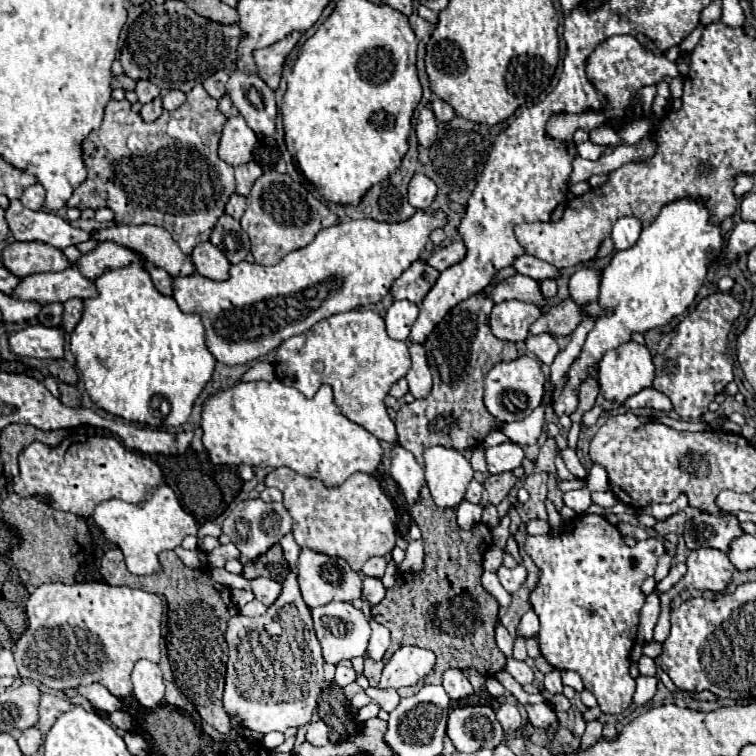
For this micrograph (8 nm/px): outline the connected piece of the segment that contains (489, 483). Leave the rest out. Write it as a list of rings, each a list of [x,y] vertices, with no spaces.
[[[507,472],[507,474],[497,474],[497,476],[489,476],[485,482],[483,482],[483,498],[481,498],[481,506],[497,506],[507,494],[509,490],[515,486],[517,478],[513,476],[513,472]]]

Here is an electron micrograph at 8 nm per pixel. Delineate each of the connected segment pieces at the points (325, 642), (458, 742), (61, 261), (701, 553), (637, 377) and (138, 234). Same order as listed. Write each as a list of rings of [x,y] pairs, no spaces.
[[[331,602],[321,608],[311,610],[315,634],[323,646],[323,658],[329,664],[339,664],[341,660],[351,660],[355,656],[363,656],[367,650],[367,642],[371,636],[371,628],[361,610],[357,610],[349,602]]]
[[[489,706],[455,708],[449,714],[447,734],[459,752],[495,748],[503,740],[503,728]]]
[[[13,242],[3,250],[3,264],[15,276],[25,278],[39,272],[61,272],[69,264],[67,256],[45,242]]]
[[[699,548],[689,554],[687,574],[675,586],[677,586],[677,592],[685,588],[723,592],[731,584],[733,572],[735,572],[735,566],[729,562],[727,554],[711,548]]]
[[[637,342],[621,344],[605,352],[599,362],[599,392],[605,400],[623,404],[629,396],[653,382],[653,357],[649,350]]]
[[[111,226],[99,230],[103,234],[103,242],[119,242],[121,246],[131,246],[131,250],[139,250],[151,266],[163,268],[171,276],[193,276],[195,266],[189,256],[181,252],[171,234],[159,226]]]

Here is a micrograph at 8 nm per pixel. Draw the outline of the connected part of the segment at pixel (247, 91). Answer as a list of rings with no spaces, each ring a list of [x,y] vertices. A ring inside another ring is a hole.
[[[231,72],[227,92],[233,106],[247,120],[253,132],[263,136],[271,136],[275,132],[275,92],[257,74],[251,74],[251,78],[247,78],[247,74]]]

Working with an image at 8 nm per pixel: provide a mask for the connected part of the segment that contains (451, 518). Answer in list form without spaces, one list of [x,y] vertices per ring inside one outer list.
[[[423,486],[419,502],[411,508],[411,518],[415,524],[421,528],[423,534],[423,546],[425,546],[425,566],[419,574],[399,574],[397,582],[393,588],[387,590],[387,596],[383,602],[373,606],[373,618],[381,622],[385,628],[391,630],[391,648],[387,652],[387,658],[401,646],[411,644],[411,646],[423,646],[435,652],[436,663],[432,670],[433,674],[427,674],[424,684],[439,685],[442,683],[442,675],[452,668],[475,668],[483,676],[495,676],[505,668],[505,656],[501,650],[497,650],[495,644],[495,624],[499,620],[499,604],[497,600],[481,586],[481,574],[483,574],[483,554],[485,550],[493,544],[493,536],[489,526],[477,524],[473,530],[465,532],[457,526],[455,512],[451,508],[439,508],[435,506],[429,488]]]

